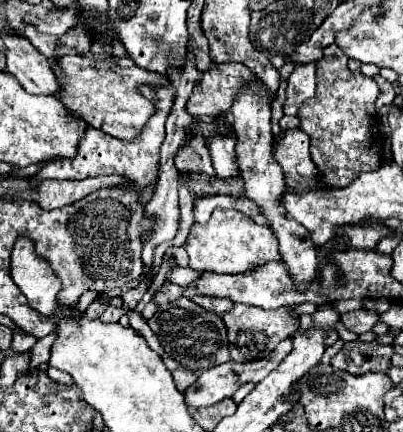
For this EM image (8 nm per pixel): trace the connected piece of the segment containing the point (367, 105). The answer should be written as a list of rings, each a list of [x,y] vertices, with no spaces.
[[[337,45],[323,51],[323,59],[317,63],[317,93],[301,105],[297,115],[301,119],[299,127],[311,137],[311,157],[325,183],[333,187],[347,187],[359,173],[379,169],[383,161],[373,107],[379,93],[377,83],[361,71],[349,71],[347,61],[347,55]]]

